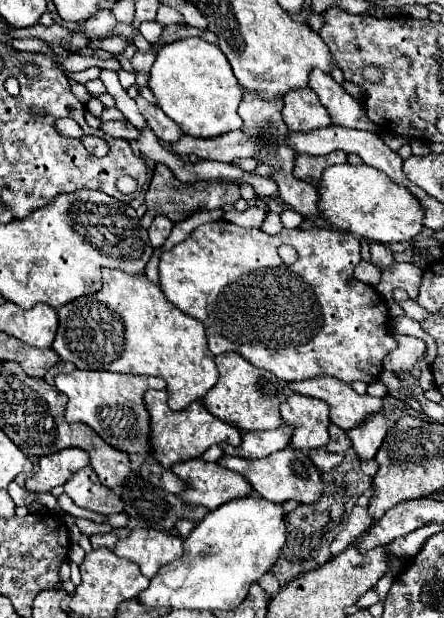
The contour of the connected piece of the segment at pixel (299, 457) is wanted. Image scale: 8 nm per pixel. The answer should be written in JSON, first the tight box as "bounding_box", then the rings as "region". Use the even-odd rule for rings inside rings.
{"bounding_box":[219,446,323,504],"region":[[[289,446],[285,450],[279,450],[271,456],[267,456],[267,458],[261,458],[261,460],[247,460],[247,458],[239,458],[239,456],[223,456],[223,458],[219,458],[219,464],[223,468],[229,468],[233,472],[243,474],[251,482],[253,490],[269,502],[281,504],[287,500],[295,500],[299,504],[315,504],[323,494],[323,482],[321,482],[319,470],[311,462],[311,458],[301,450],[291,450]]]}

